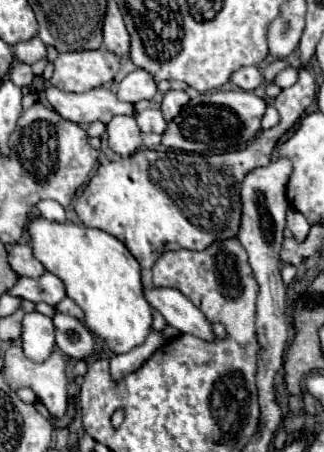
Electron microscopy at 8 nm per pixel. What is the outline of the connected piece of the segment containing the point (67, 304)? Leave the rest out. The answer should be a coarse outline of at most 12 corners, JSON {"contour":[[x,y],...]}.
{"contour":[[69,297],[57,305],[61,313],[83,321],[83,309]]}

